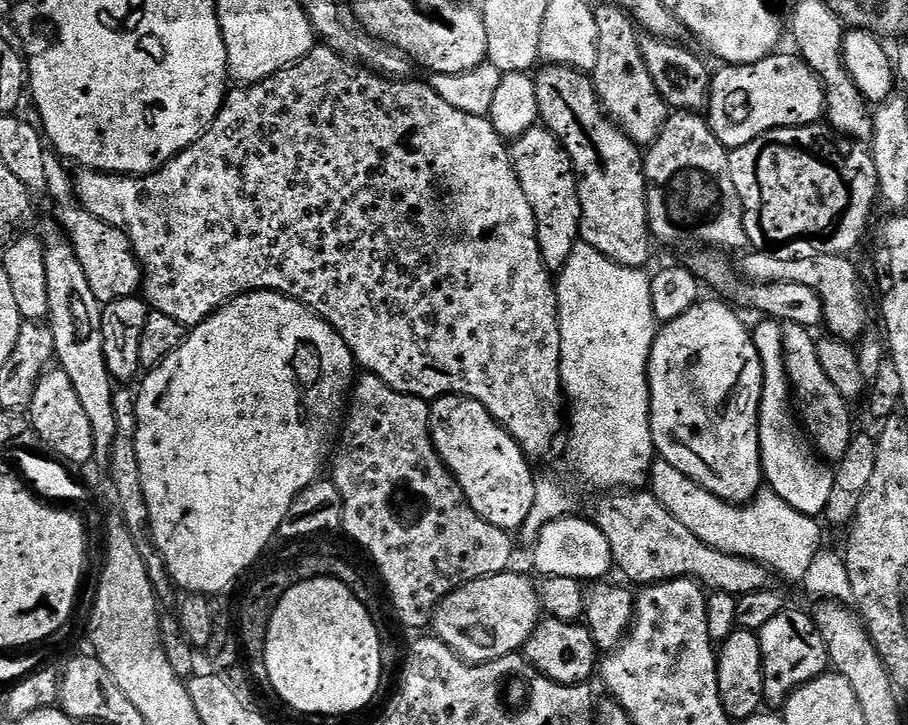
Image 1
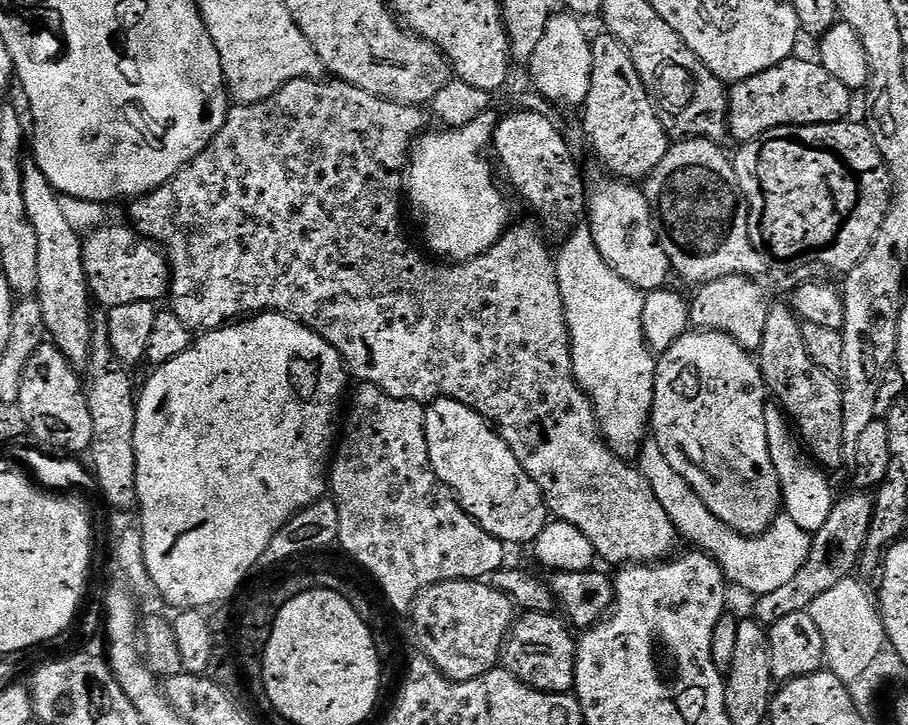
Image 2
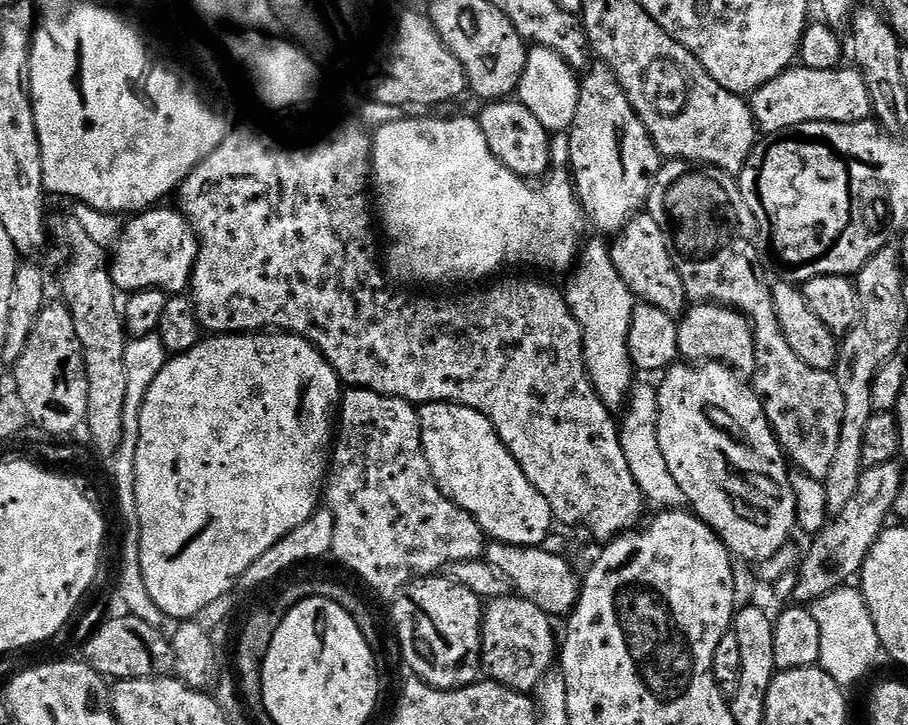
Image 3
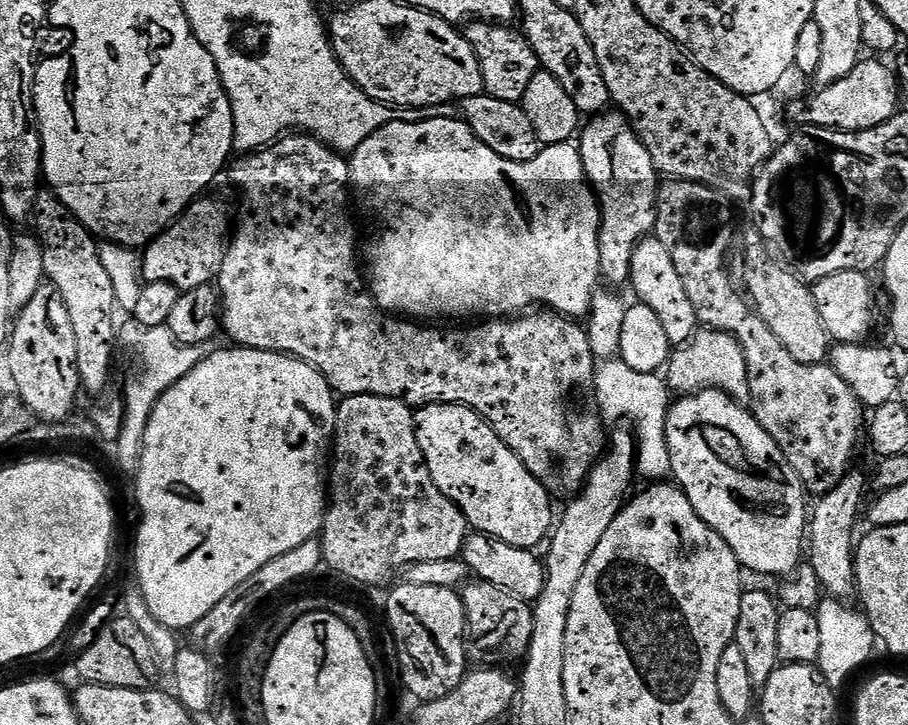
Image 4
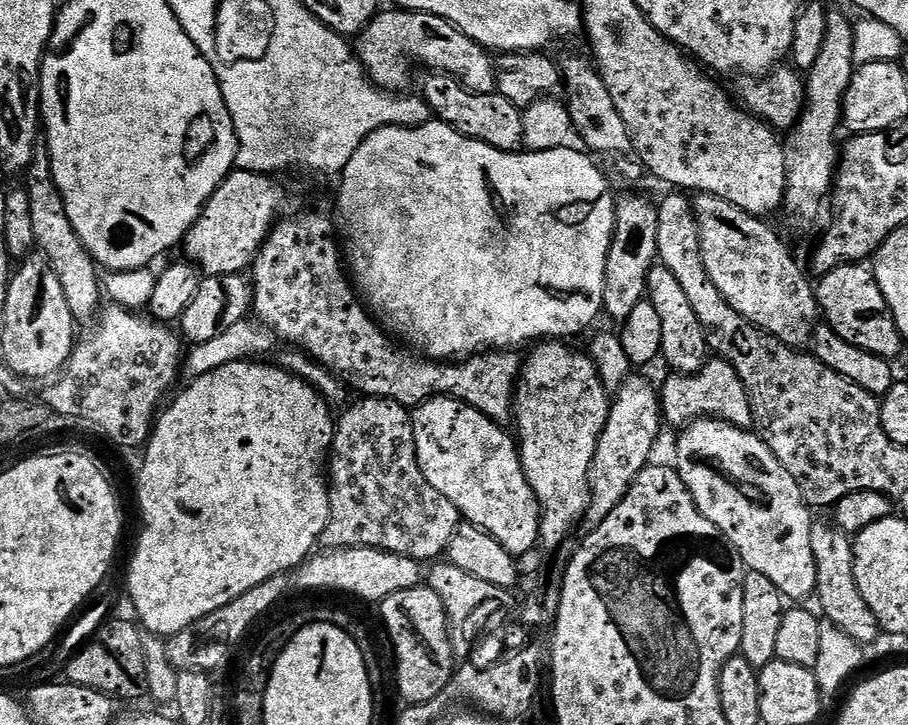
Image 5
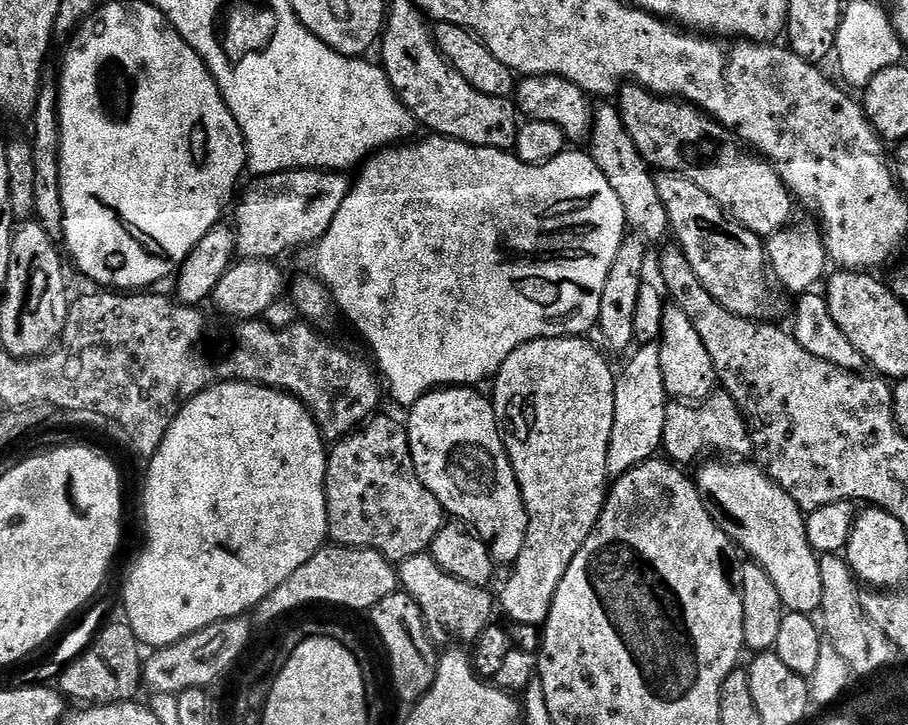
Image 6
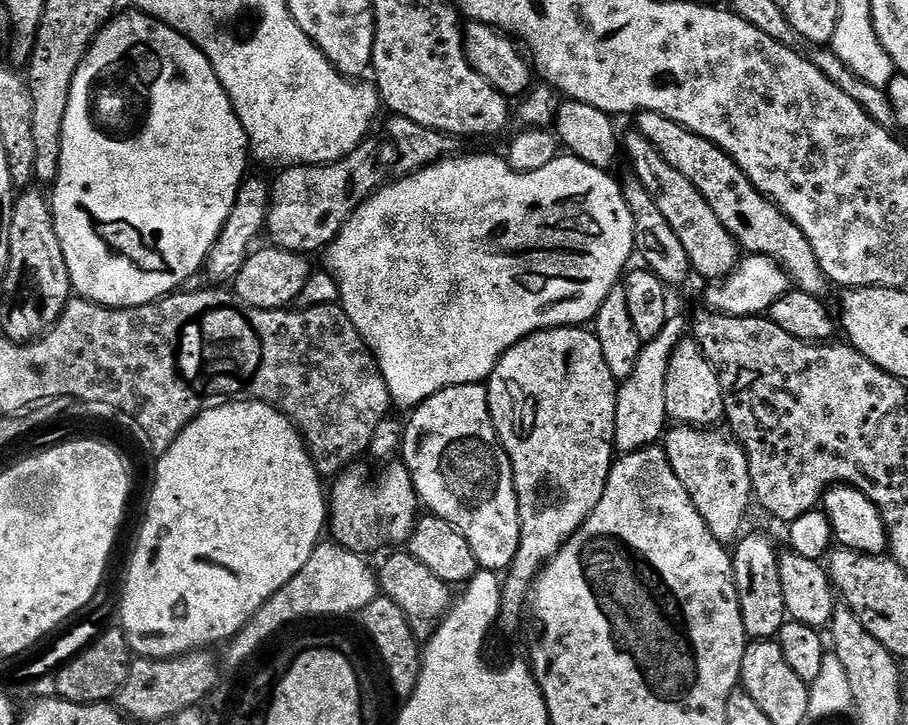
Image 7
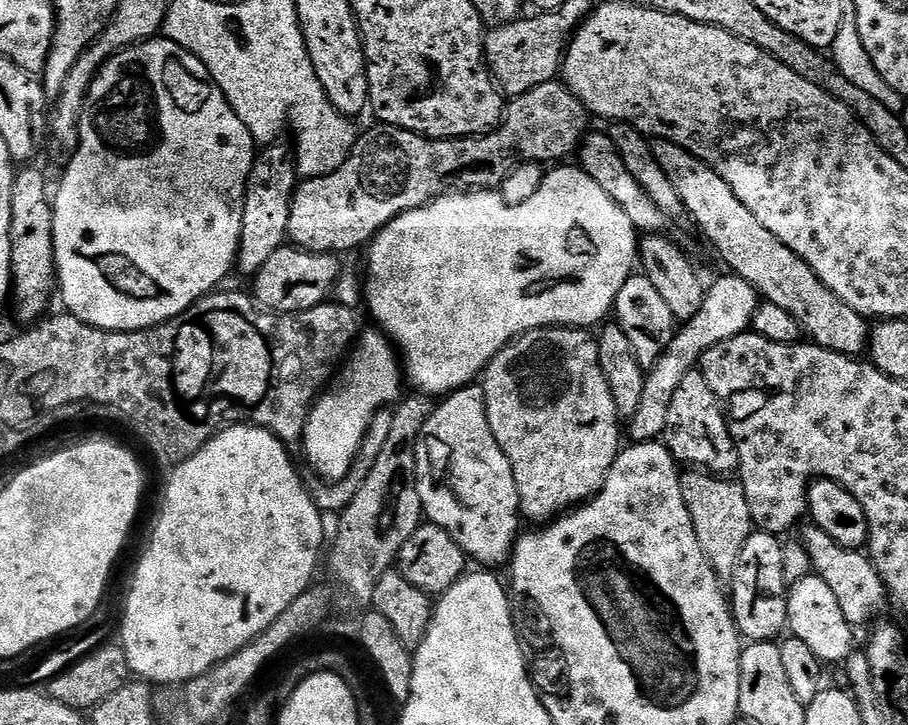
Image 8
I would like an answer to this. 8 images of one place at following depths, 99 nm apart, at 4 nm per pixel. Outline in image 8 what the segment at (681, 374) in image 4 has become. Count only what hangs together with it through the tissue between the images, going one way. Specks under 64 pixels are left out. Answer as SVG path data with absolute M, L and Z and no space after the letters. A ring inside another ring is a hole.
M704 470L690 471L694 472L685 471L682 476L682 498L686 498L698 542L702 542L704 553L716 573L722 578L730 578L734 566L738 566L738 554L742 554L742 546L754 530L750 502L746 502L746 494L735 479L717 478Z

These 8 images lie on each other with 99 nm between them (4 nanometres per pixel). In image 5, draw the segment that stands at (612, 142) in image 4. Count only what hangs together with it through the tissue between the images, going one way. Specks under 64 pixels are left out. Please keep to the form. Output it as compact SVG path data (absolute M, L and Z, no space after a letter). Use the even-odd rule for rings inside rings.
M624 196L616 200L616 232L610 242L606 258L606 282L604 283L605 317L616 322L630 318L634 306L646 299L648 275L658 257L657 205L640 196Z

